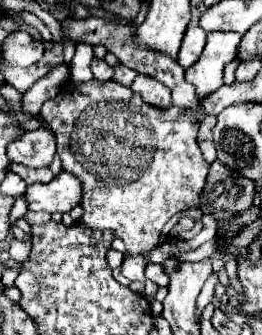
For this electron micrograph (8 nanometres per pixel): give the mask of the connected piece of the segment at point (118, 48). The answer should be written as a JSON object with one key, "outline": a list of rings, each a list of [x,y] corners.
{"outline":[[[90,17],[84,21],[78,19],[64,19],[60,23],[60,31],[62,31],[62,39],[70,39],[76,43],[88,43],[88,45],[104,45],[110,53],[114,53],[122,65],[138,71],[140,75],[146,77],[154,77],[156,81],[164,83],[170,91],[172,91],[172,103],[180,109],[198,109],[198,95],[196,89],[192,89],[192,85],[188,85],[188,81],[184,81],[184,69],[180,65],[176,65],[176,61],[172,61],[166,55],[154,53],[142,45],[138,45],[134,41],[134,27],[132,25],[118,25],[112,21],[104,21],[98,17]]]}

